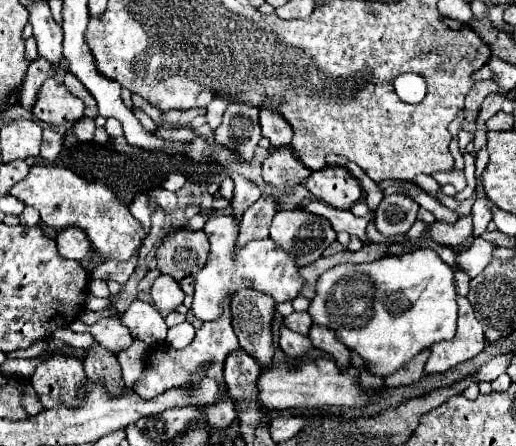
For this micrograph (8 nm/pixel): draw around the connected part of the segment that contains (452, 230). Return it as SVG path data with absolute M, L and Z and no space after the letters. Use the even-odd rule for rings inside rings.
M464 216L456 224L444 224L444 222L436 220L424 236L432 238L434 242L438 242L442 246L454 248L454 246L460 246L470 234L472 234L472 220L470 220L470 216Z

